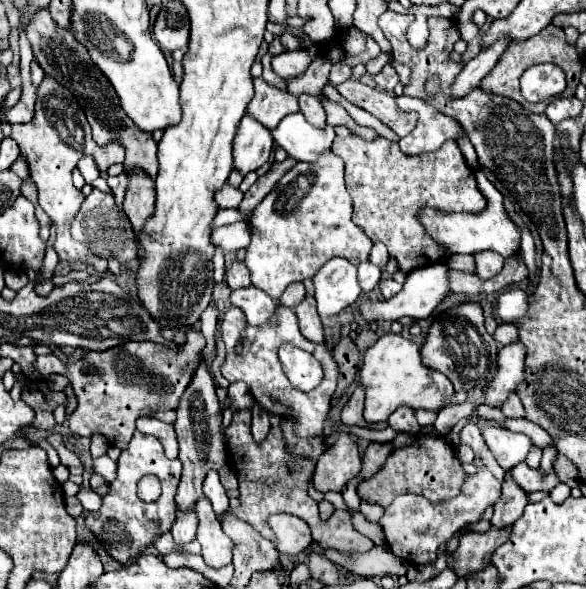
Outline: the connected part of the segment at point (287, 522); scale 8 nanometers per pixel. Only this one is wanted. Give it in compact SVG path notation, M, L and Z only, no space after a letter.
M273 514L269 526L275 534L275 548L281 554L301 554L313 540L307 522L293 514Z

